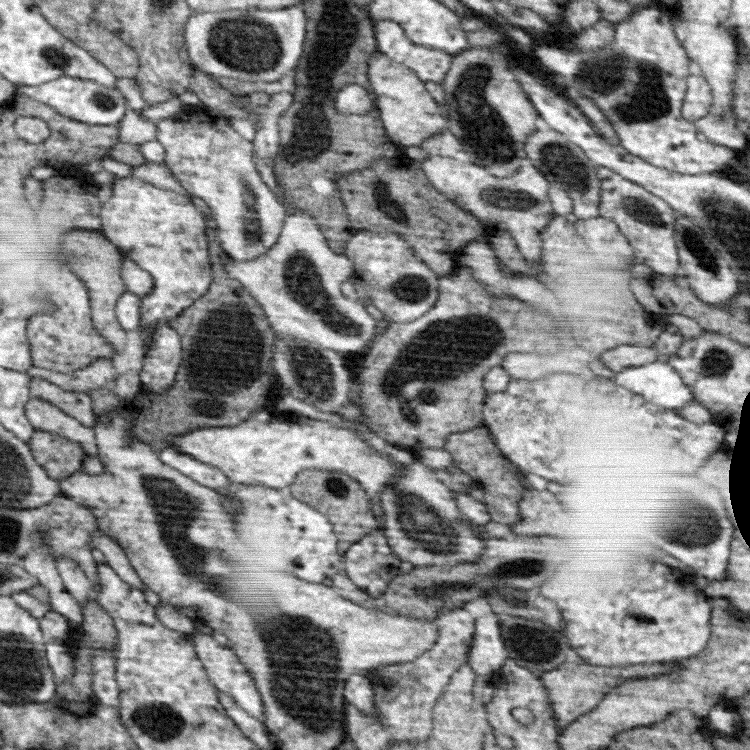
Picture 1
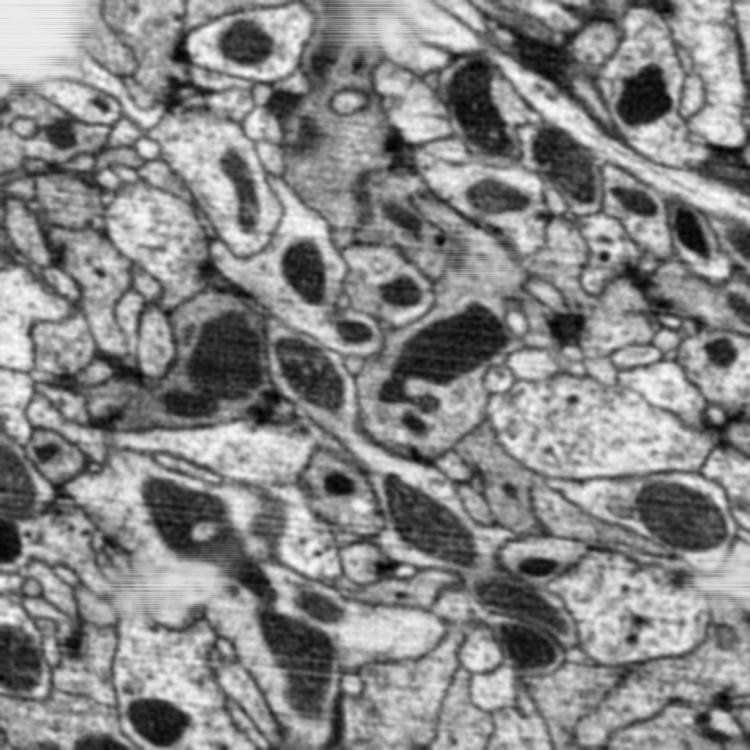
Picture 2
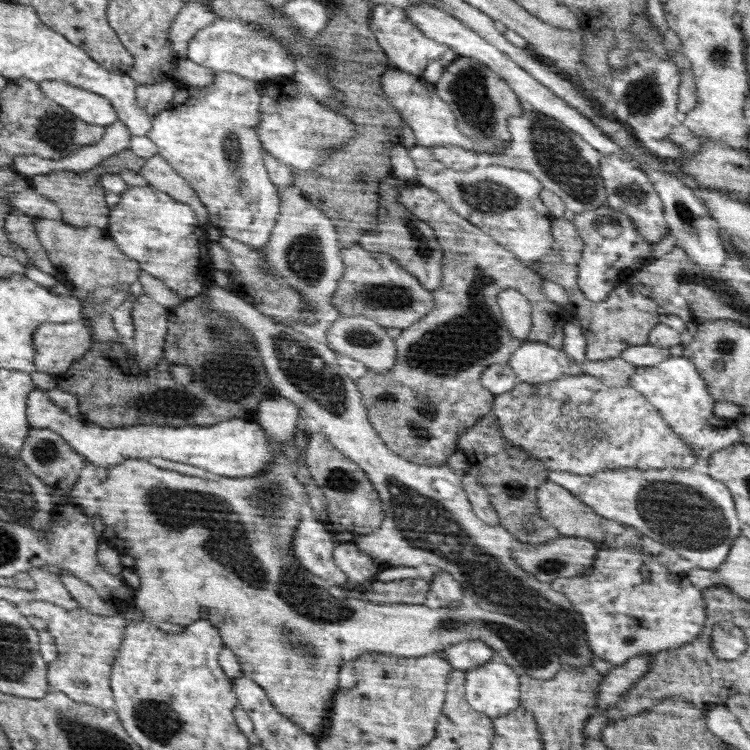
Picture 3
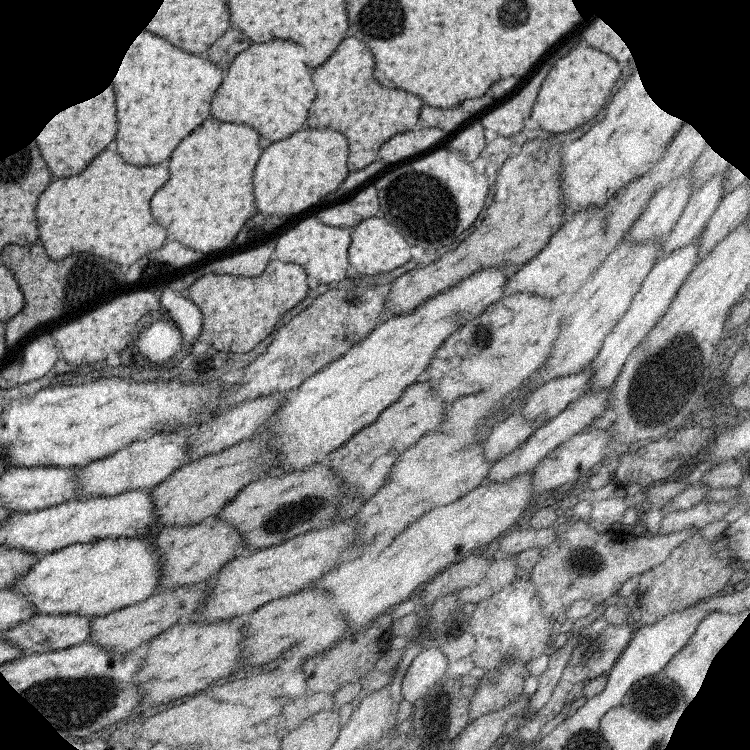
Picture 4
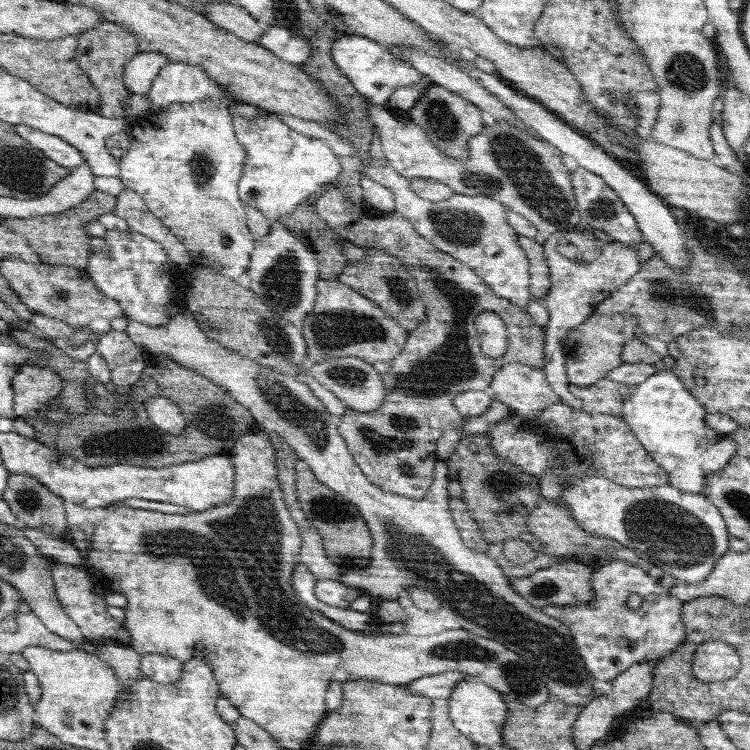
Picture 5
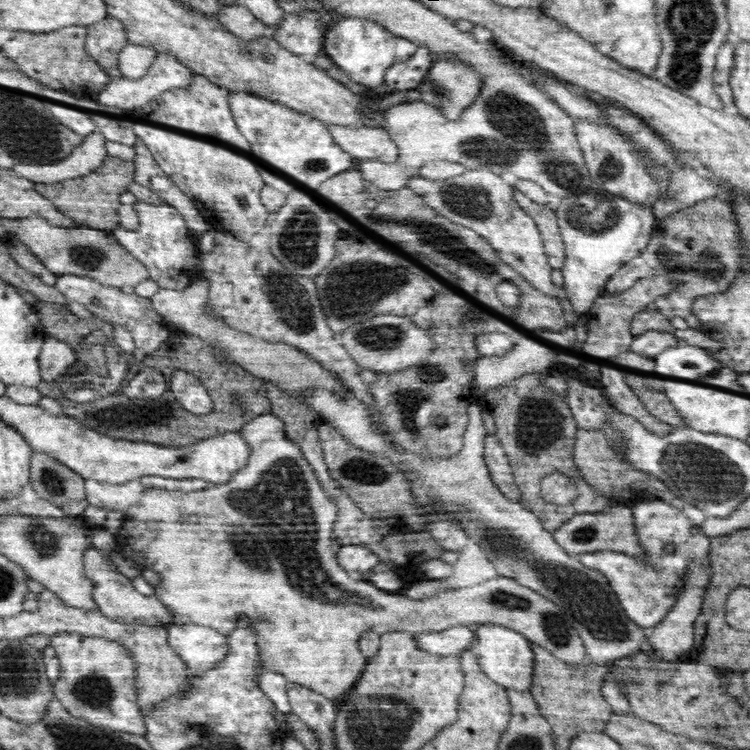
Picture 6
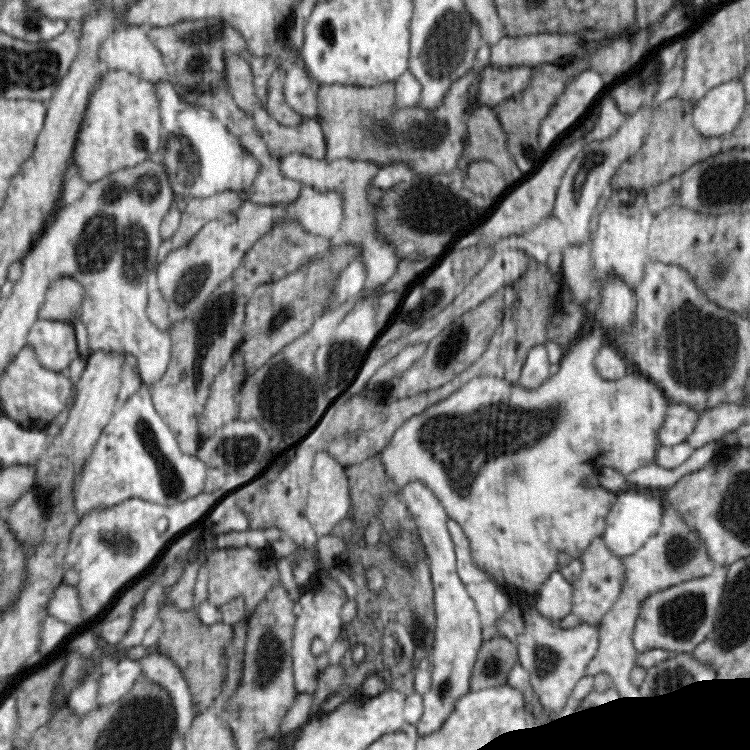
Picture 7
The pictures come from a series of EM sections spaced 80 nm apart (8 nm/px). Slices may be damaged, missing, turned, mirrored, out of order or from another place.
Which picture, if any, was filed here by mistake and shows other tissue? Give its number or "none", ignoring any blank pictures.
4

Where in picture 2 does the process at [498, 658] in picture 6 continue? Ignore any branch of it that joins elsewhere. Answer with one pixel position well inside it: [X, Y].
[491, 692]

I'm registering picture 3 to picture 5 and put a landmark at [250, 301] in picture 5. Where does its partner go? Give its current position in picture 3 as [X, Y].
[274, 266]

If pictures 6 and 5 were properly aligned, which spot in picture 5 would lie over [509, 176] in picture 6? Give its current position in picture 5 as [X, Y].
[499, 208]

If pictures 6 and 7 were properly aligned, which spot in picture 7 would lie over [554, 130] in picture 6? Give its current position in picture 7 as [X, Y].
[109, 198]

